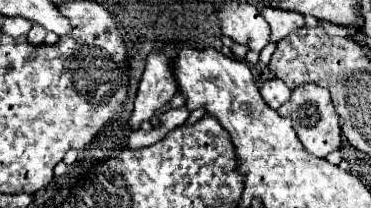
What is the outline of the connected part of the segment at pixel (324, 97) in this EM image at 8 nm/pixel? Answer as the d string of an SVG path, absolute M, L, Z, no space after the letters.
M302 84L292 90L292 96L288 102L284 102L278 112L282 116L292 118L292 126L306 146L306 150L318 158L326 158L330 152L340 150L342 146L342 130L340 130L340 118L338 112L330 100L330 92L318 84Z

